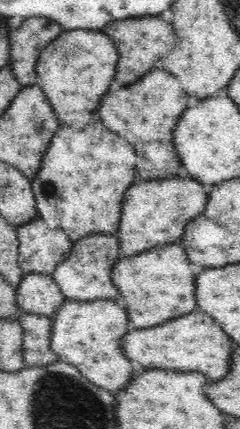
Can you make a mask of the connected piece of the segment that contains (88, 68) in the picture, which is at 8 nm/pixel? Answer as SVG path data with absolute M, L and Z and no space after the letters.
M74 29L64 30L55 41L51 41L37 61L36 83L47 95L48 101L57 114L58 120L71 126L75 130L84 130L86 125L90 123L94 113L99 109L101 97L107 93L107 90L115 86L114 79L117 73L117 65L119 63L119 53L115 43L101 30L90 29Z

